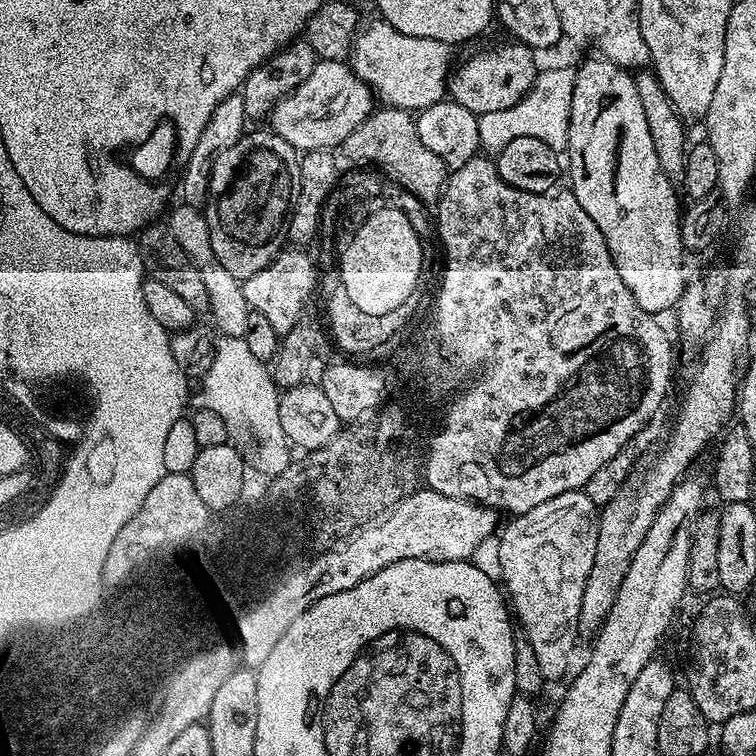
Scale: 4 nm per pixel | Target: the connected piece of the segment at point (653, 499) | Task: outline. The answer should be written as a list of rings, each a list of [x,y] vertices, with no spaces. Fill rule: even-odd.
[[[732,288],[722,296],[722,311],[716,327],[699,349],[700,365],[692,372],[692,381],[680,400],[680,413],[672,424],[672,433],[664,449],[657,454],[656,461],[649,468],[641,467],[630,473],[619,494],[599,509],[598,550],[594,554],[594,566],[590,566],[590,578],[586,578],[586,590],[582,594],[581,633],[595,634],[604,625],[604,620],[610,614],[610,606],[614,606],[618,586],[622,586],[622,578],[626,578],[626,570],[662,506],[680,485],[680,481],[689,475],[688,467],[699,458],[700,451],[721,435],[731,416],[733,419],[738,404],[738,369],[749,351],[748,339],[751,336],[752,320],[748,317],[748,304],[743,294]]]

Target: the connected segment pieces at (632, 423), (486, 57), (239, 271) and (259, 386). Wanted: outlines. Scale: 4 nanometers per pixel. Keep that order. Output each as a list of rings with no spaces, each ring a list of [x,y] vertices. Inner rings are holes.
[[[478,154],[474,158],[470,158],[470,162],[466,162],[466,166],[451,169],[448,182],[444,186],[444,193],[440,195],[440,203],[434,212],[440,242],[446,246],[444,257],[448,261],[447,277],[450,278],[444,280],[444,290],[440,295],[439,334],[445,349],[449,351],[455,361],[463,361],[464,366],[471,369],[476,380],[472,387],[468,388],[467,392],[464,392],[461,398],[456,400],[455,407],[451,408],[445,432],[440,433],[440,436],[433,440],[432,450],[429,452],[428,479],[433,487],[438,488],[441,492],[446,492],[447,495],[473,496],[484,500],[487,504],[498,504],[503,508],[515,509],[519,516],[526,514],[534,506],[542,506],[542,502],[550,502],[550,498],[558,498],[558,494],[581,491],[584,484],[590,482],[590,477],[600,467],[606,466],[606,462],[610,462],[610,458],[614,458],[614,454],[618,454],[618,450],[622,450],[622,446],[631,444],[637,439],[636,435],[651,422],[652,415],[663,406],[664,399],[668,396],[668,387],[672,384],[672,340],[668,337],[667,330],[656,321],[659,319],[653,313],[642,310],[642,306],[638,306],[638,302],[634,300],[634,294],[630,294],[626,282],[622,282],[622,274],[618,274],[618,266],[606,246],[606,238],[602,234],[602,230],[598,230],[598,226],[594,226],[594,218],[590,218],[590,214],[586,214],[579,208],[578,198],[571,190],[560,191],[527,192],[526,190],[518,190],[514,186],[502,182],[495,163],[487,155]],[[554,226],[562,226],[564,236],[568,236],[568,232],[570,232],[570,234],[578,234],[576,236],[578,240],[580,238],[584,240],[584,252],[580,254],[580,258],[584,258],[586,268],[582,266],[580,270],[576,270],[578,272],[576,284],[580,286],[580,280],[582,280],[582,286],[584,286],[584,288],[578,288],[578,294],[582,290],[584,296],[582,298],[576,296],[578,304],[574,300],[572,300],[572,304],[578,310],[580,320],[586,320],[582,324],[590,324],[590,328],[586,328],[586,330],[590,330],[590,334],[582,334],[588,338],[580,338],[578,346],[538,346],[538,356],[536,356],[534,346],[530,346],[526,334],[522,334],[522,332],[496,332],[492,322],[496,320],[498,308],[502,314],[500,320],[504,318],[504,308],[500,304],[500,290],[498,290],[500,278],[512,278],[512,270],[514,270],[514,278],[542,278],[542,276],[546,276],[546,264],[544,264],[546,260],[542,258],[542,254],[546,256],[546,248],[552,244],[548,240],[552,240],[556,236]]]
[[[507,42],[493,52],[476,52],[464,65],[451,73],[447,95],[466,106],[475,116],[494,114],[494,110],[510,110],[527,95],[538,75],[537,53],[519,42]]]
[[[264,130],[264,132],[245,131],[244,135],[240,137],[240,140],[234,142],[234,146],[230,146],[230,150],[222,150],[216,153],[216,161],[212,164],[208,198],[206,207],[203,209],[203,214],[210,226],[210,246],[214,246],[214,258],[218,258],[218,262],[222,262],[222,266],[226,266],[226,270],[230,270],[230,274],[234,274],[234,278],[238,278],[241,282],[249,280],[251,276],[258,274],[258,270],[265,268],[285,247],[286,221],[292,210],[292,201],[296,198],[296,183],[298,182],[299,173],[300,156],[296,149],[290,146],[290,142],[286,142],[282,138],[275,136],[271,130]]]
[[[219,335],[216,339],[215,356],[210,370],[199,379],[198,390],[193,391],[190,404],[193,409],[213,410],[222,417],[231,435],[246,433],[256,438],[256,453],[250,456],[254,470],[279,471],[285,462],[291,461],[291,445],[282,430],[278,415],[280,390],[273,382],[271,369],[265,361],[254,356],[250,346],[241,336]]]

